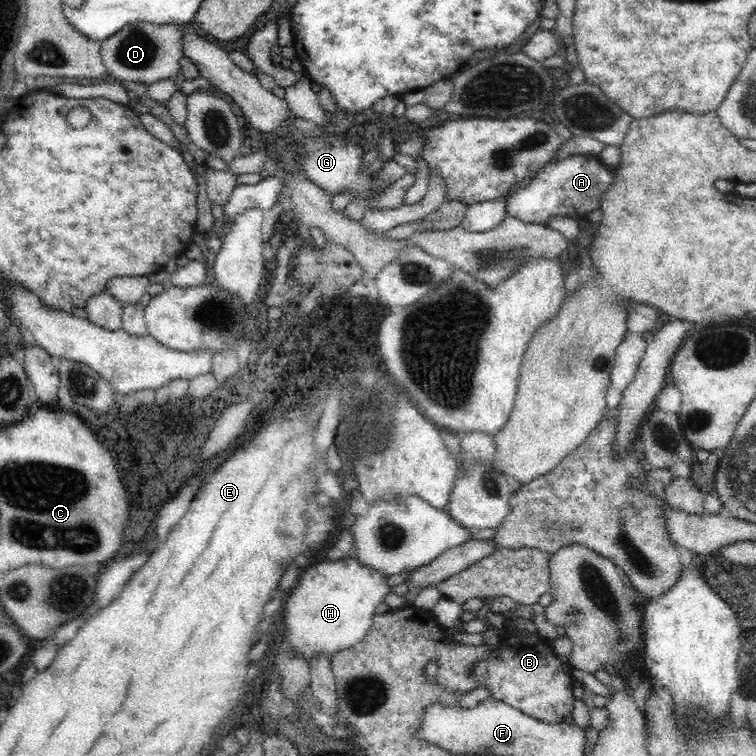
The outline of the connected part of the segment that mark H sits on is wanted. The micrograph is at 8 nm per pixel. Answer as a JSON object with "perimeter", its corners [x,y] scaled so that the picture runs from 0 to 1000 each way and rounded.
{"perimeter":[[[468,738],[421,743],[399,759],[394,778],[381,791],[378,810],[376,810],[380,841],[374,849],[378,849],[381,858],[392,869],[399,869],[407,877],[407,884],[415,872],[423,869],[431,869],[437,874],[444,864],[467,856],[487,839],[487,832],[492,828],[492,817],[496,813],[495,807],[513,784],[511,763],[505,763],[500,755],[481,750]]]}

